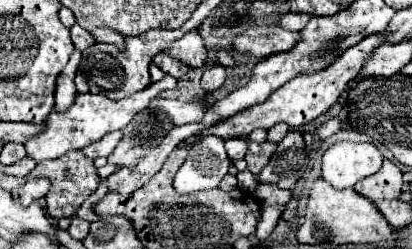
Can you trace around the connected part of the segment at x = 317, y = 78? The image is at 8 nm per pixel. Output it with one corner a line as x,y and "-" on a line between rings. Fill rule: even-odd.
381,31
381,33
373,35
373,37
365,37
365,41
349,47
333,65
329,65
329,69
323,69
321,73
315,73
315,75
295,77
283,89
277,89
263,105
249,107
249,109
245,109
245,111
229,117
227,121
221,121
219,125
213,125
203,135
217,135
221,139
247,137
257,127
269,129
275,123
287,123
291,127
297,127
297,125
305,125
305,123
313,121
315,117
319,117
321,113
325,113
343,95
343,91
349,87
349,81
353,81
359,75
361,65
365,65
365,61
373,55
373,49
377,49
379,45
383,45
387,41
387,37
389,37
389,33
385,33
385,31

